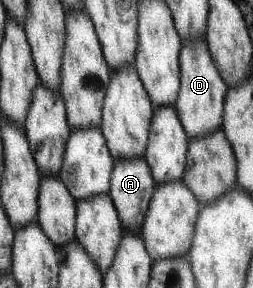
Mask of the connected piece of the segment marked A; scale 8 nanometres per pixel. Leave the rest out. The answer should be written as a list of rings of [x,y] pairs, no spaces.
[[[143,156],[113,159],[107,193],[122,230],[141,233],[141,222],[154,187],[155,182]]]

